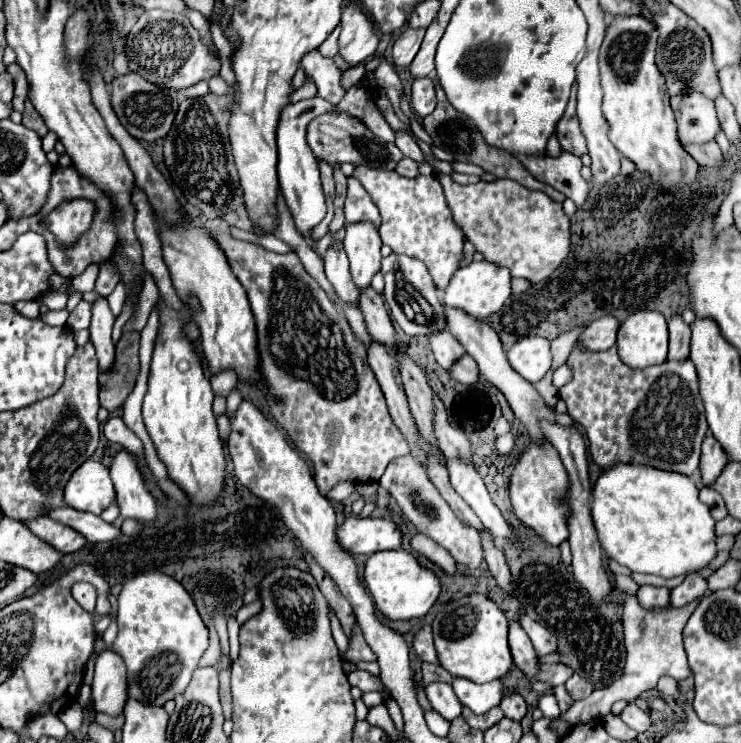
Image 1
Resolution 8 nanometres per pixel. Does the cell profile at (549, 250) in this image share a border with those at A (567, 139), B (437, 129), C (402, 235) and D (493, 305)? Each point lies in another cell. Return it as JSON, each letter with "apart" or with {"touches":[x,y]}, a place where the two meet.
{"A":"apart","B":{"touches":[531,189]},"C":{"touches":[454,218]},"D":{"touches":[497,265]}}

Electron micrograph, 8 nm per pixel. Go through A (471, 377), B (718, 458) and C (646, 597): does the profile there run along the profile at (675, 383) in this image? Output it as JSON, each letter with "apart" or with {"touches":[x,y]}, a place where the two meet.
{"A":"apart","B":{"touches":[700,452]},"C":"apart"}

